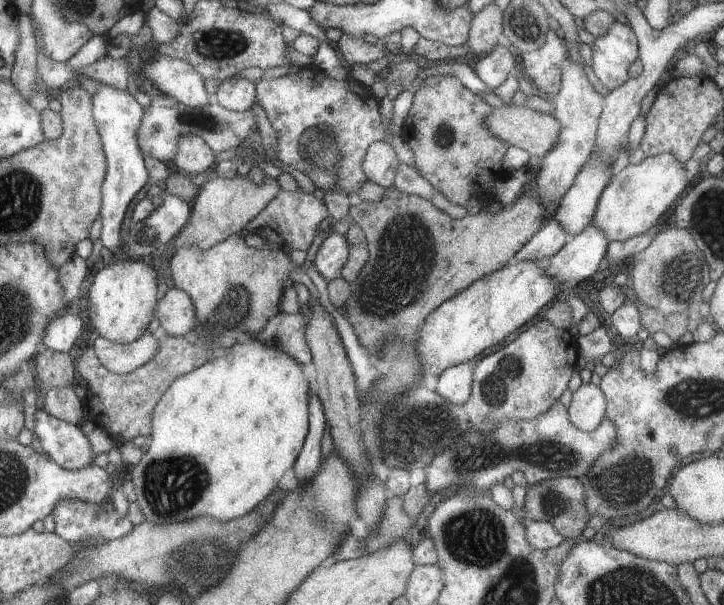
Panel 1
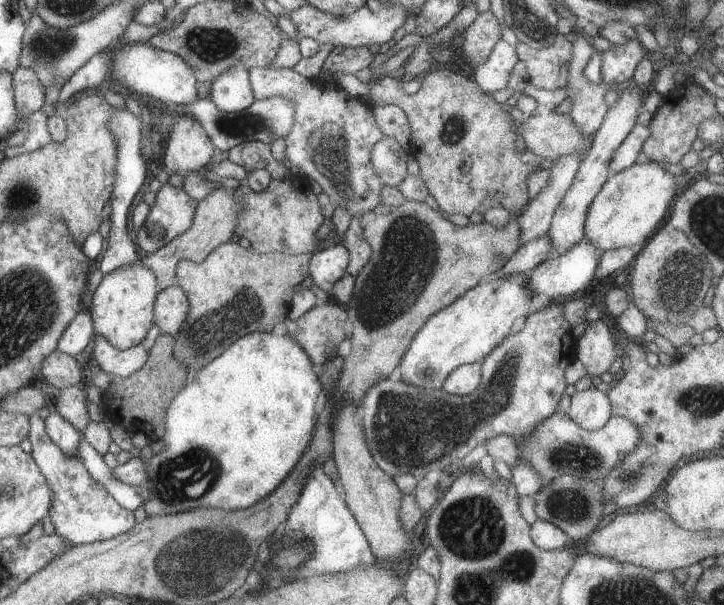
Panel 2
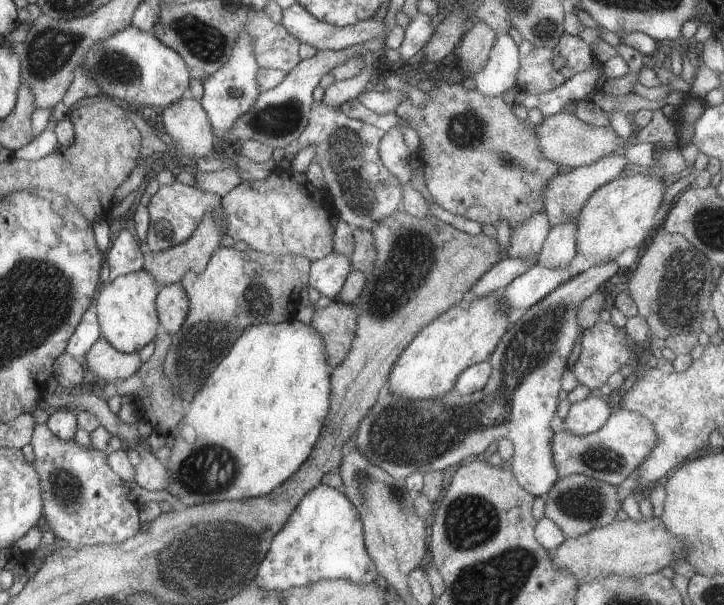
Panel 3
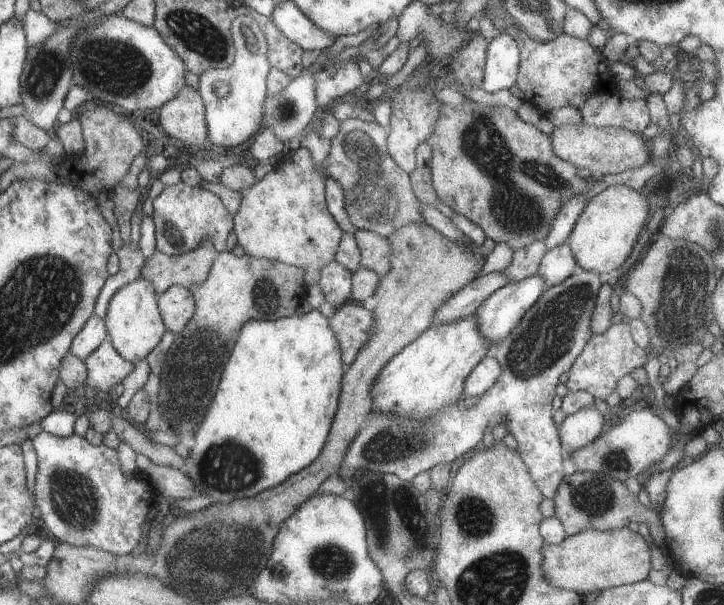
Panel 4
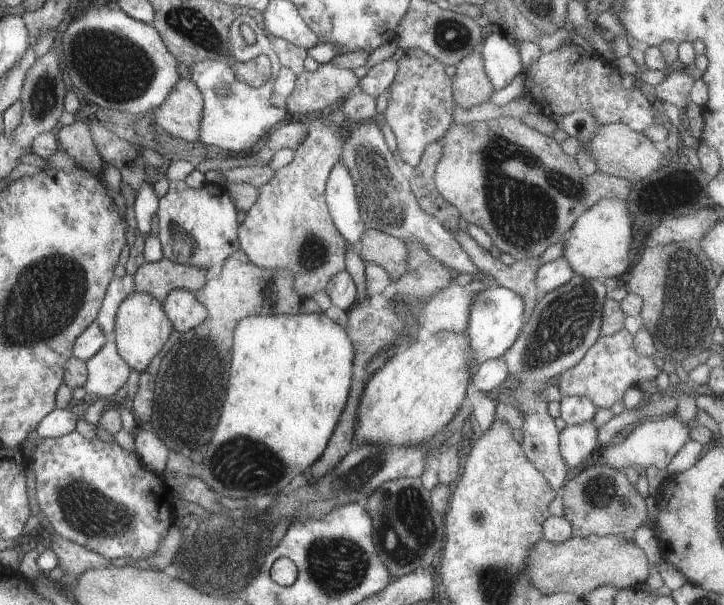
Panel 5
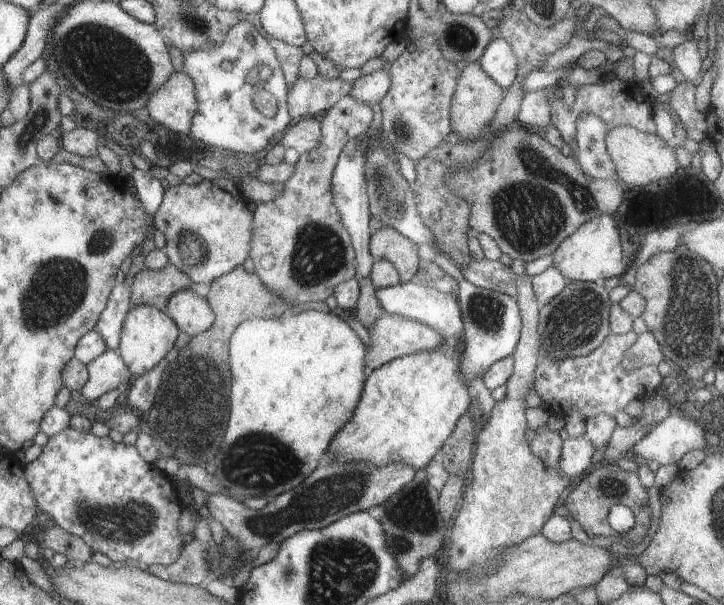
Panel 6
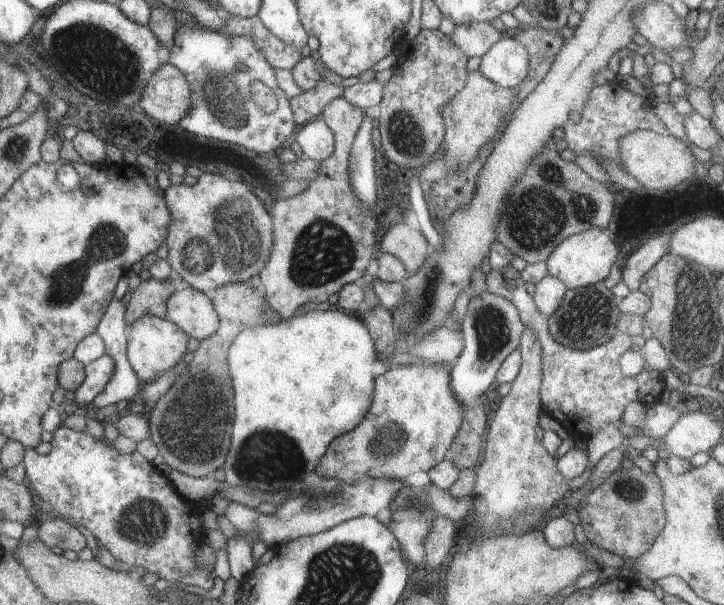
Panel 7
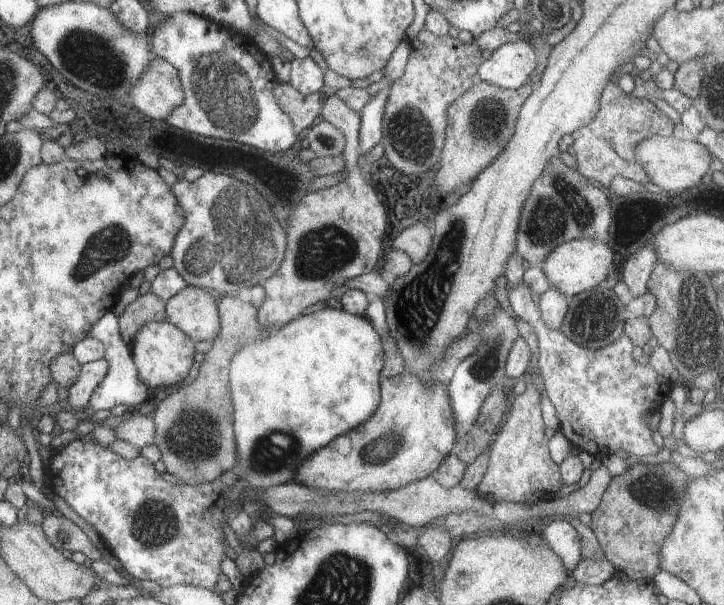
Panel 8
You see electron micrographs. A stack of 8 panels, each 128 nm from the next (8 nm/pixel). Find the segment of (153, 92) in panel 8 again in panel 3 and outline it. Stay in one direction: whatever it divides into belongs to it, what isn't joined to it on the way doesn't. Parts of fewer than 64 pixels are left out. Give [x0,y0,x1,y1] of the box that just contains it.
[162,95,216,167]

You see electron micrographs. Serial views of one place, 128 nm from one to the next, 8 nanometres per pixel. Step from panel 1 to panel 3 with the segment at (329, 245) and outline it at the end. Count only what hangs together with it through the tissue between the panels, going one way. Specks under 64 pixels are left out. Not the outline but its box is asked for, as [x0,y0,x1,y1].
[310,252,352,301]

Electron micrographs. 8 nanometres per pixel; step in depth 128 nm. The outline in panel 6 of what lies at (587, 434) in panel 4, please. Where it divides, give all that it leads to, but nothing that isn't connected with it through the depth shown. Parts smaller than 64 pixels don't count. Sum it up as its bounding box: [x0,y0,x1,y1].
[561,436,595,478]

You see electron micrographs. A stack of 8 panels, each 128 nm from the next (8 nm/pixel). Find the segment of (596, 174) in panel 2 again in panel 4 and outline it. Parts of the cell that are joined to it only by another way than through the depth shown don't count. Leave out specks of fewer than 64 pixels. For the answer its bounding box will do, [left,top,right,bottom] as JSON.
[537,243,578,288]

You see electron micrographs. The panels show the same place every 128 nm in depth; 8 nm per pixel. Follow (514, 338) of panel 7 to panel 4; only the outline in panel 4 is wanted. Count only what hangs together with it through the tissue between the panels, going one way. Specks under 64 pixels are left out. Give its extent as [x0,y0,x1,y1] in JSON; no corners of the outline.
[474,275,546,346]

